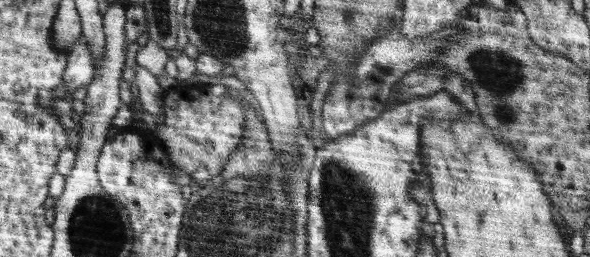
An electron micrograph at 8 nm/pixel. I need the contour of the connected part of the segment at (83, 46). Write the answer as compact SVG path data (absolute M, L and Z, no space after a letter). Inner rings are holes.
M82 35L68 55L68 67L66 67L62 82L62 85L66 87L67 96L65 98L70 100L74 90L78 87L86 87L94 76L95 68L91 53L87 48L87 41Z

